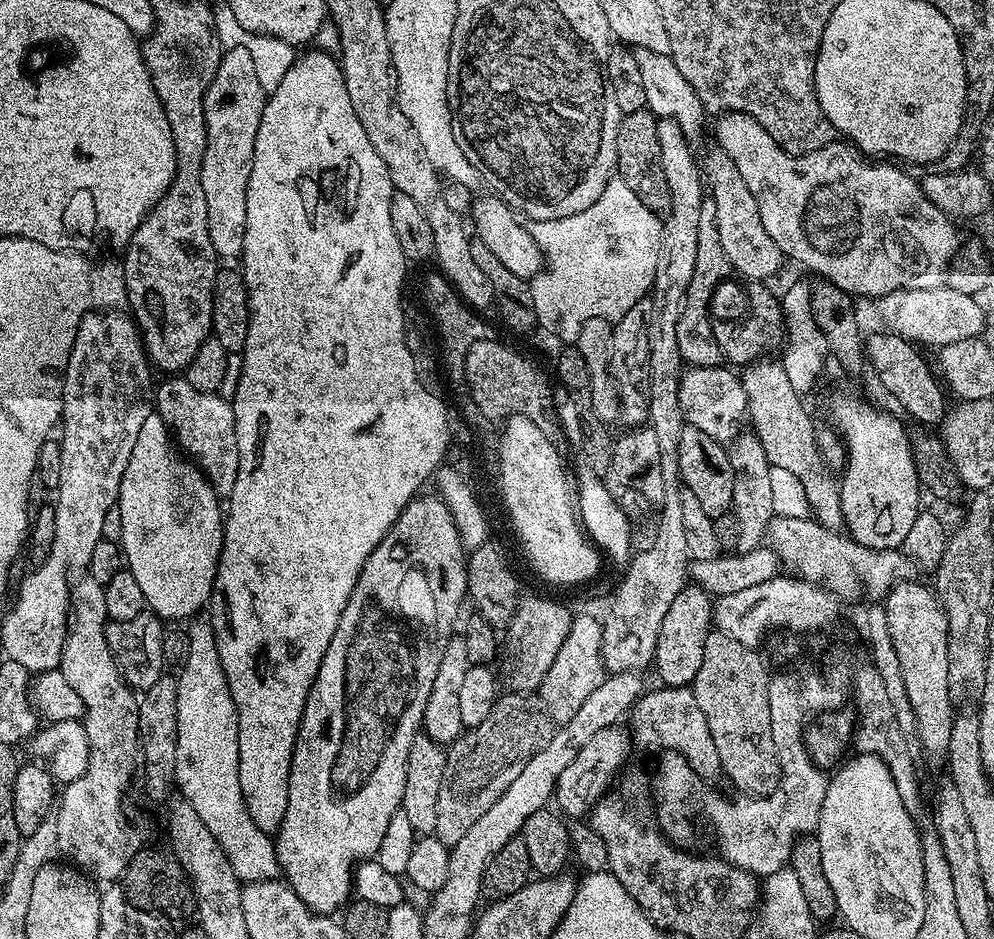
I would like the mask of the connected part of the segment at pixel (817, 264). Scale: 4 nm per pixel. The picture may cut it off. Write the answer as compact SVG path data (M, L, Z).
M724 112L721 117L721 120L716 124L715 143L722 150L726 150L726 154L730 154L730 158L734 158L734 166L738 166L738 174L742 174L742 179L750 189L750 194L754 194L754 202L758 202L758 214L762 214L762 226L766 226L766 234L770 234L770 238L774 238L774 242L778 242L778 246L789 261L797 260L802 267L817 272L815 274L817 277L830 281L853 298L859 298L859 296L879 298L903 288L926 290L927 288L941 287L945 283L945 276L952 265L952 260L960 249L962 236L956 233L957 225L952 217L942 214L942 210L938 210L938 206L934 206L934 202L930 202L930 198L926 198L926 194L920 189L920 180L917 177L907 176L903 172L905 169L895 163L873 162L871 159L865 158L848 142L833 142L822 146L822 150L807 152L805 156L795 156L782 150L782 146L778 146L778 142L774 142L774 138L770 138L770 134L766 134L764 127L754 118L741 112Z

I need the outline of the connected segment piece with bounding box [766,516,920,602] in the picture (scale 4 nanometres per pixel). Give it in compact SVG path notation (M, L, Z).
M773 516L766 540L789 573L827 589L842 600L864 593L867 601L878 602L888 595L897 580L917 581L920 575L916 563L901 549L874 550L862 546L847 535L827 530L810 516Z

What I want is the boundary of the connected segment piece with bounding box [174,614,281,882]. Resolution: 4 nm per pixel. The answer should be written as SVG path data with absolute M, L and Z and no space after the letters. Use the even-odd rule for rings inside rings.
M204 614L189 619L186 627L188 627L188 653L184 656L180 676L175 677L178 690L178 754L175 787L177 789L180 787L179 795L194 806L201 820L209 827L239 881L277 879L281 871L273 837L258 830L258 826L254 826L250 813L246 811L246 802L242 798L242 786L238 778L238 714L234 698L230 694L230 686L226 682L226 674L222 670L222 658L218 658L217 629L212 629L211 622L204 617Z

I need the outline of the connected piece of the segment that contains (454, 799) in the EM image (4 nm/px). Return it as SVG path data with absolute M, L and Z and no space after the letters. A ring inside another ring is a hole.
M508 692L494 702L490 715L478 726L467 729L460 739L447 749L446 774L442 790L438 790L438 826L435 835L443 844L456 844L466 830L506 794L506 786L522 774L526 762L546 742L554 731L552 715L544 708L539 695Z

